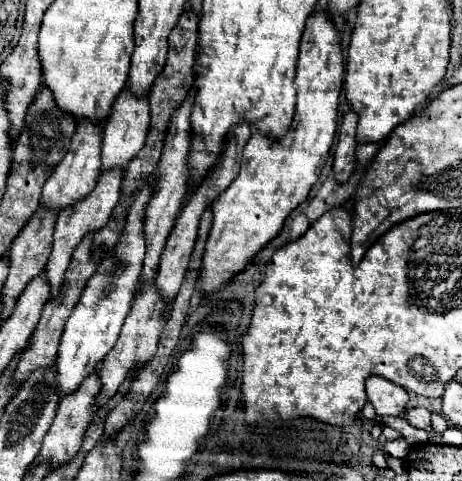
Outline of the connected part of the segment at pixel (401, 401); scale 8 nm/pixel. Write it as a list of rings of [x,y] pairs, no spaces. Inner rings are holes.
[[[370,376],[366,380],[366,394],[380,416],[400,416],[408,404],[408,392],[380,376]]]

